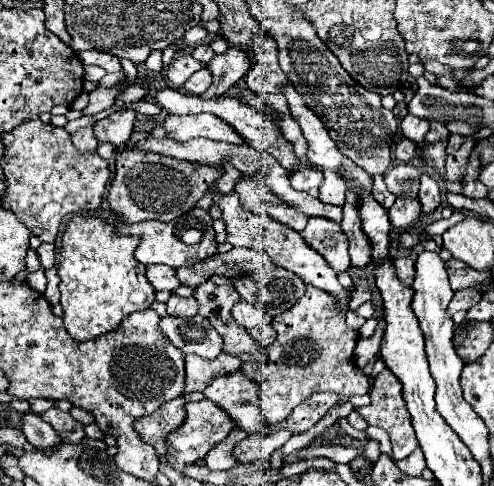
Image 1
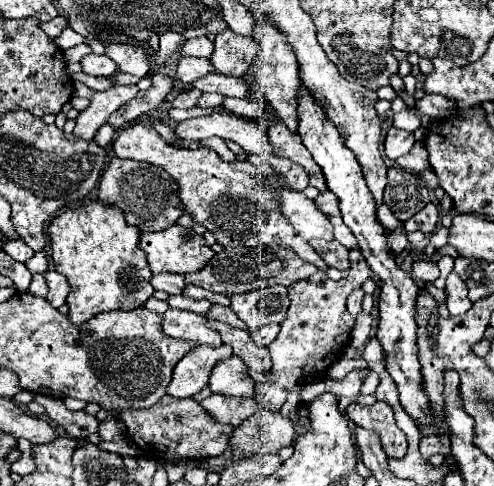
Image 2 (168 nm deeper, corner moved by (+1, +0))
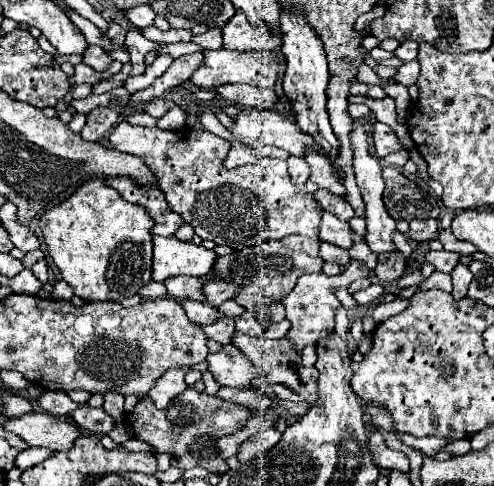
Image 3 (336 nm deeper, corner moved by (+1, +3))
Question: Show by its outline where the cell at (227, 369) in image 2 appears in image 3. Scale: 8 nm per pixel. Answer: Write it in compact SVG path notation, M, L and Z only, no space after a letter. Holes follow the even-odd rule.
M224 345L218 353L210 353L206 361L210 363L208 371L214 375L218 385L244 389L260 375L252 361L234 345Z

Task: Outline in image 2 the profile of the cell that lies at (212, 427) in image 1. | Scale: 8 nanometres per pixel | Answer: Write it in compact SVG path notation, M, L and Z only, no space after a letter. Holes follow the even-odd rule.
M212 394L200 404L220 424L232 424L232 426L240 426L246 418L250 418L258 410L254 398L236 398L236 396L230 398L224 394Z

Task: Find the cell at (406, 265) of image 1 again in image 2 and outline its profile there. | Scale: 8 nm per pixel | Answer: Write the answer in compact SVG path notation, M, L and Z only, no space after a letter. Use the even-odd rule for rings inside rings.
M418 260L412 264L412 278L418 278L422 282L434 282L438 276L440 276L440 270L438 270L438 264L434 260Z

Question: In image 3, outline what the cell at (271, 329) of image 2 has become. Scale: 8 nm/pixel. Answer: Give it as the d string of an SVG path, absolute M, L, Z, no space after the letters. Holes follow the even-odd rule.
M284 319L284 321L280 321L280 323L270 325L270 329L264 331L264 337L268 337L268 339L280 339L280 337L284 337L284 335L288 333L288 329L290 329L290 325L288 325L288 321Z

